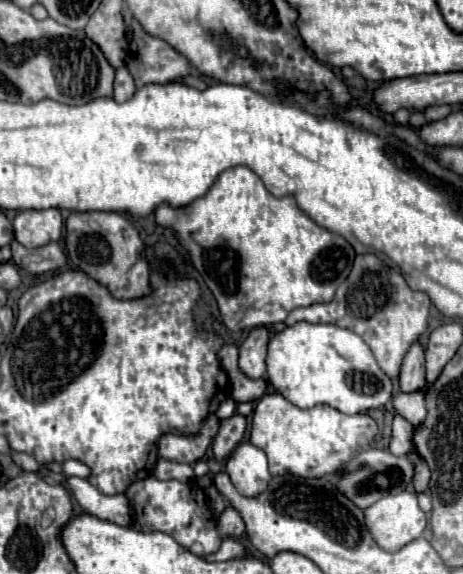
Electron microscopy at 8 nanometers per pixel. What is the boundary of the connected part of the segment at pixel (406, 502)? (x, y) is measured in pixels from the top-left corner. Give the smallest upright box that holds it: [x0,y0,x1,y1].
[366,491,426,551]

